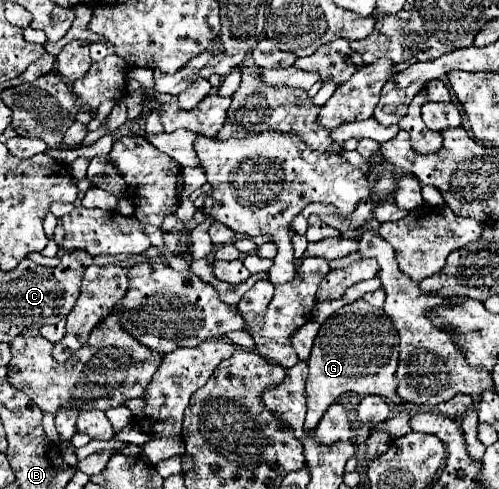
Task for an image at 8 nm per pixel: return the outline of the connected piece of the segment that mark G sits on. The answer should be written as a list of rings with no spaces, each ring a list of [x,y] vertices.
[[[356,300],[336,314],[332,314],[322,326],[314,340],[312,354],[308,358],[308,414],[304,430],[312,432],[322,414],[330,404],[338,400],[340,394],[358,392],[358,394],[378,394],[386,396],[390,402],[400,404],[402,398],[396,394],[396,364],[398,364],[398,332],[392,320],[380,308],[368,306],[364,300]]]

